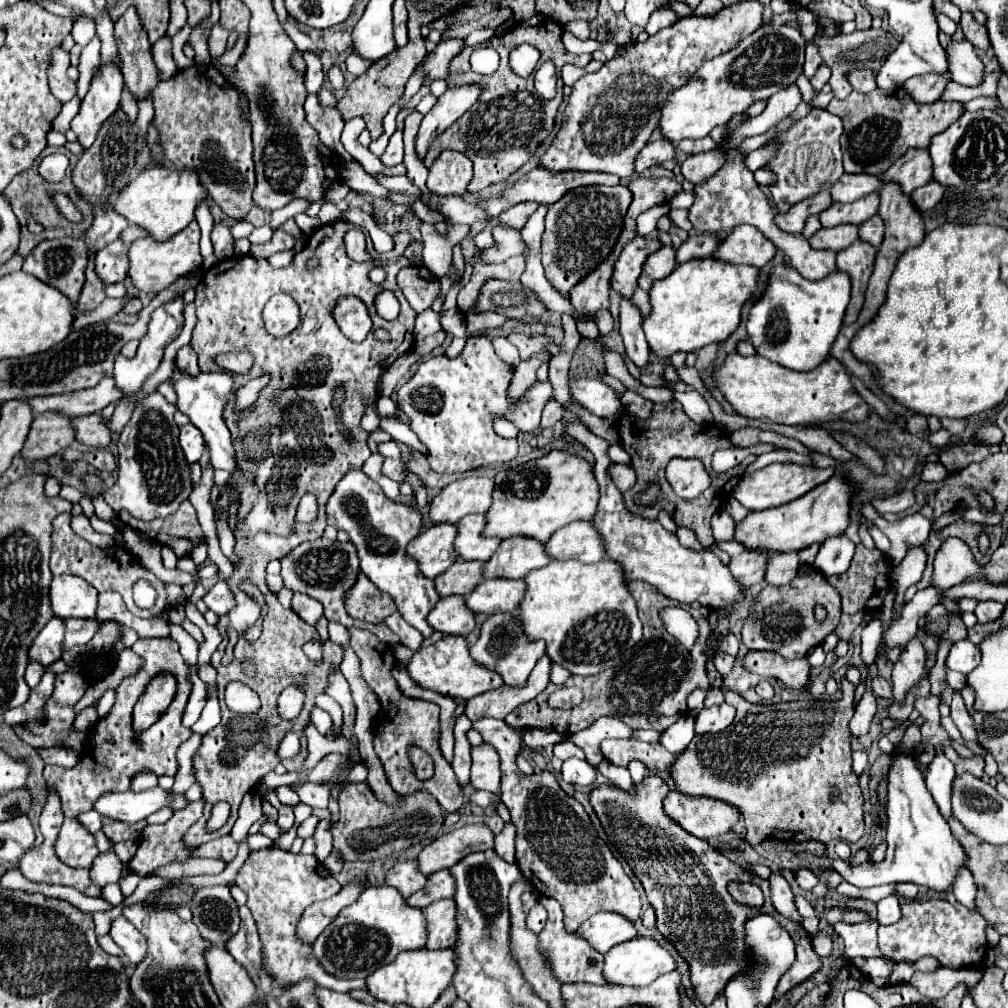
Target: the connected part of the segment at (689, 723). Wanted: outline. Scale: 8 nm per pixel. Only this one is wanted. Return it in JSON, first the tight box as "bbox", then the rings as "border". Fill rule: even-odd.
{"bbox":[661,716,695,754],"border":[[[683,716],[683,718],[679,718],[677,720],[677,724],[673,724],[673,726],[669,726],[665,732],[663,732],[663,736],[661,736],[661,744],[669,750],[669,752],[673,752],[673,754],[681,754],[681,752],[685,752],[685,748],[689,746],[689,742],[691,742],[691,738],[695,736],[695,732],[693,732],[693,716]]]}

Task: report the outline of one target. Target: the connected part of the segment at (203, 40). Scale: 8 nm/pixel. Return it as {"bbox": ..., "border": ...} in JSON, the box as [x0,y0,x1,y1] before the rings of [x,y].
{"bbox":[189,2,219,64],"border":[[[211,2],[211,16],[207,20],[203,20],[197,28],[193,28],[191,36],[189,36],[189,42],[193,44],[195,48],[195,62],[199,64],[207,64],[209,62],[209,52],[207,52],[207,38],[209,38],[209,32],[211,32],[211,26],[219,20],[219,4],[217,2]]]}

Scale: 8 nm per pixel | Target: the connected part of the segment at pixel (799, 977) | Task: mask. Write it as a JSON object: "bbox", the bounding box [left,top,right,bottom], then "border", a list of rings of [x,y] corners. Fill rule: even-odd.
{"bbox":[773,920,821,1002],"border":[[[787,920],[785,922],[787,926],[783,926],[789,934],[791,934],[791,938],[793,938],[793,942],[795,942],[795,962],[793,962],[793,966],[787,970],[787,974],[779,980],[779,984],[777,984],[777,988],[775,988],[775,996],[773,996],[773,1002],[777,1002],[783,994],[787,994],[791,988],[795,988],[795,986],[799,986],[801,982],[805,982],[805,980],[809,980],[815,972],[819,972],[821,970],[821,958],[815,954],[815,950],[813,950],[813,946],[811,946],[811,938],[809,938],[809,934],[807,934],[807,930],[797,922],[797,926],[795,926],[795,922],[791,922],[791,920]]]}

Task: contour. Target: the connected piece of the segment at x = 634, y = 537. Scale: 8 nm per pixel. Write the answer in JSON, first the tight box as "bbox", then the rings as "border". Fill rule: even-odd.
{"bbox":[565,420,743,608],"border":[[[577,420],[567,422],[565,432],[569,436],[573,436],[575,440],[583,442],[593,452],[593,456],[597,460],[595,478],[599,482],[601,498],[599,498],[599,506],[597,506],[597,512],[595,512],[591,524],[597,528],[597,532],[603,538],[605,558],[617,562],[623,568],[625,582],[643,580],[643,582],[655,586],[663,596],[667,596],[671,600],[677,600],[683,604],[691,604],[697,600],[707,608],[721,608],[729,602],[737,604],[743,598],[741,584],[737,584],[737,580],[729,574],[729,568],[723,566],[721,560],[711,550],[695,552],[695,550],[683,548],[679,544],[677,536],[669,534],[659,522],[643,520],[641,516],[635,516],[625,510],[621,492],[617,490],[617,486],[613,486],[613,480],[607,474],[607,468],[613,462],[607,456],[609,444],[603,438],[597,438],[595,434],[591,434]]]}

